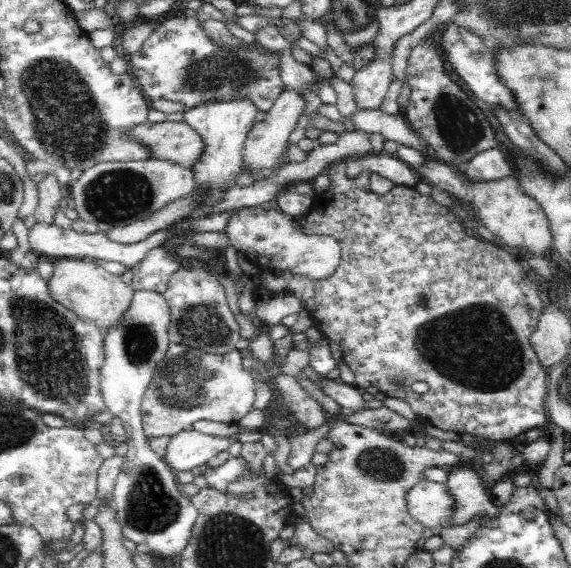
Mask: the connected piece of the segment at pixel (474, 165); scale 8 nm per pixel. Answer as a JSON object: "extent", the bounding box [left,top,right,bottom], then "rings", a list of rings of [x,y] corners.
{"extent":[463,147,511,182],"rings":[[[498,147],[476,154],[469,163],[463,174],[469,182],[492,182],[502,180],[510,176],[511,170],[506,163],[506,158],[498,150]]]}

